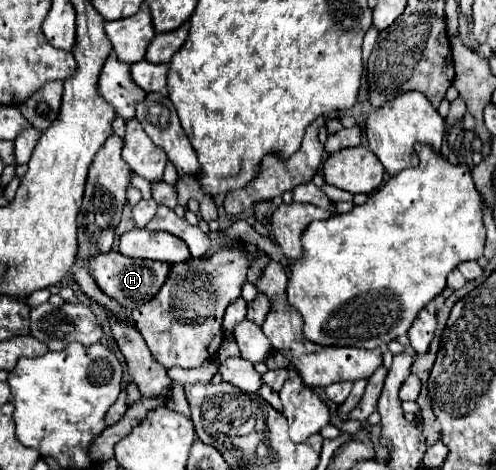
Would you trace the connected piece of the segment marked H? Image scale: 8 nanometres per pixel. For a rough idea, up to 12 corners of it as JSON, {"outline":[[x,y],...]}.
{"outline":[[117,249],[87,259],[97,287],[131,311],[165,283],[171,265]]}

